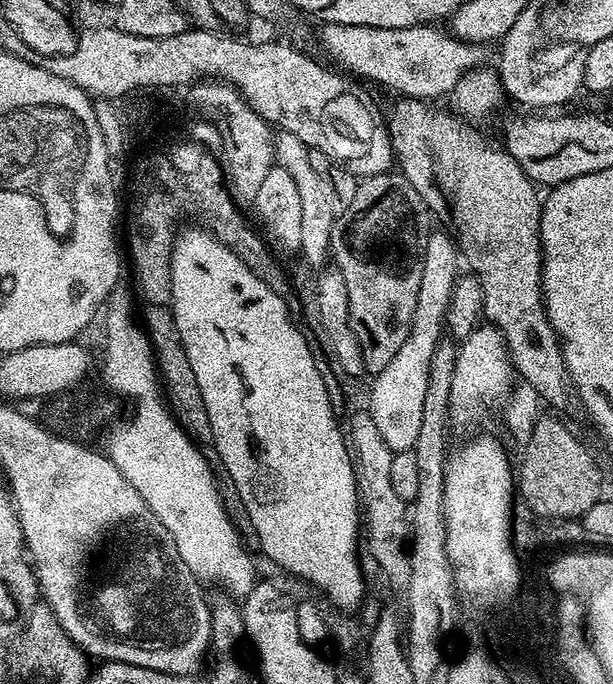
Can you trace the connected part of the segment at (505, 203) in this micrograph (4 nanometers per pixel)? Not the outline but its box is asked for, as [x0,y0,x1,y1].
[386,98,574,408]

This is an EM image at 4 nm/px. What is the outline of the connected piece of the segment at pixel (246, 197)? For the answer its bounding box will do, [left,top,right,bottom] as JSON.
[188,80,274,210]

